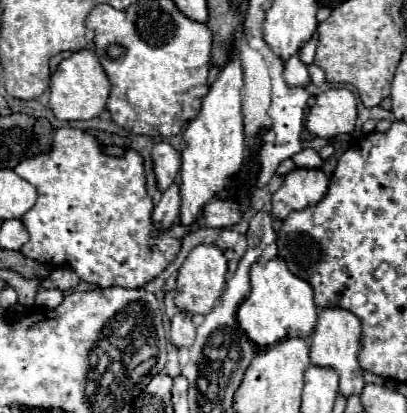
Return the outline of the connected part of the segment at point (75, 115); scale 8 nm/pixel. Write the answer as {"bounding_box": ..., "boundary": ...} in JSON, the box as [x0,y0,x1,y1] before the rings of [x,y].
{"bounding_box":[50,49,110,121],"boundary":[[[92,49],[74,51],[66,57],[50,81],[50,109],[62,121],[78,121],[78,119],[94,119],[98,117],[108,101],[110,81]]]}

